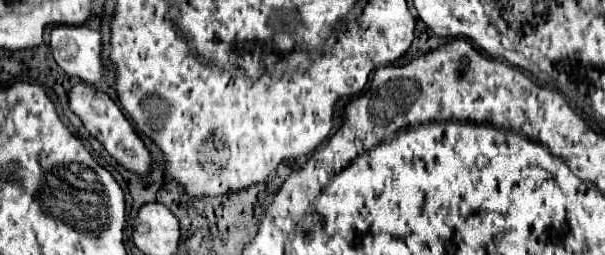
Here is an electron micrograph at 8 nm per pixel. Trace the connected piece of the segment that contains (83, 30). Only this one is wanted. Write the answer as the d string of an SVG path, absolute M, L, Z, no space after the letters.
M59 25L51 31L51 49L59 67L89 85L103 81L103 39L87 25Z

